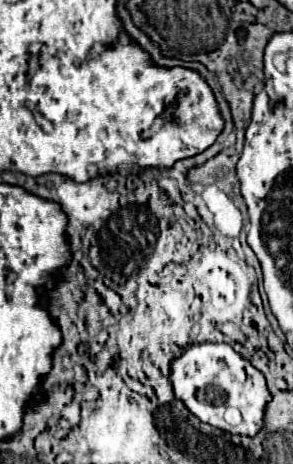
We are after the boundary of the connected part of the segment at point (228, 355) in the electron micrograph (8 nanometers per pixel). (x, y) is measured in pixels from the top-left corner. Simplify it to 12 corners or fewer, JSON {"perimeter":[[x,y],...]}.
{"perimeter":[[226,343],[174,359],[174,395],[204,423],[248,437],[266,379]]}

